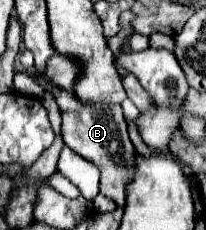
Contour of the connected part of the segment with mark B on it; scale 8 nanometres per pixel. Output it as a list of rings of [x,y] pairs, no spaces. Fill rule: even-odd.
[[[53,89],[57,105],[63,115],[63,139],[65,145],[71,147],[77,155],[91,161],[101,171],[99,193],[117,203],[117,207],[125,207],[125,187],[133,179],[135,171],[135,149],[127,135],[127,125],[123,117],[123,109],[119,105],[109,103],[81,103],[73,93]]]

